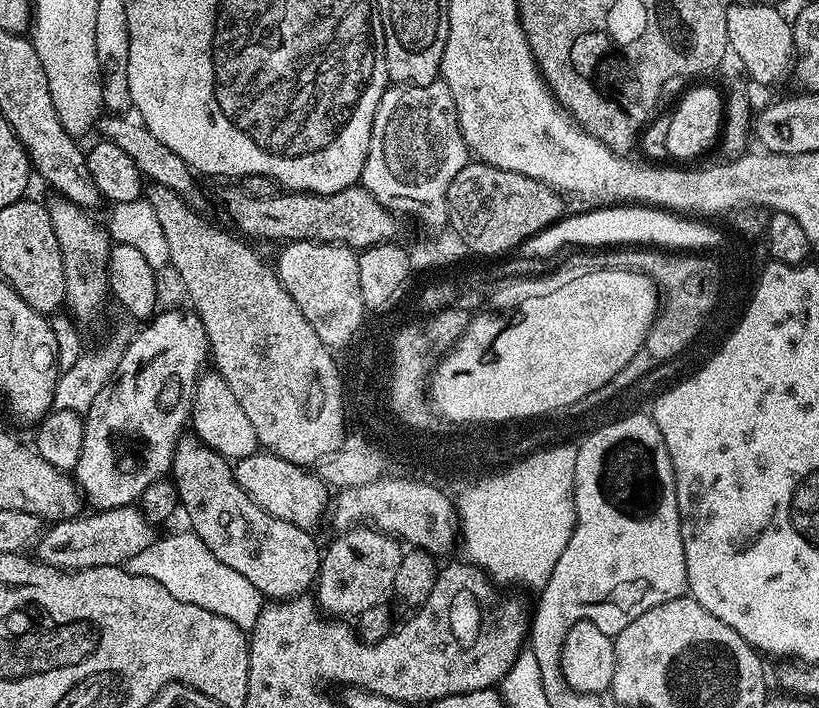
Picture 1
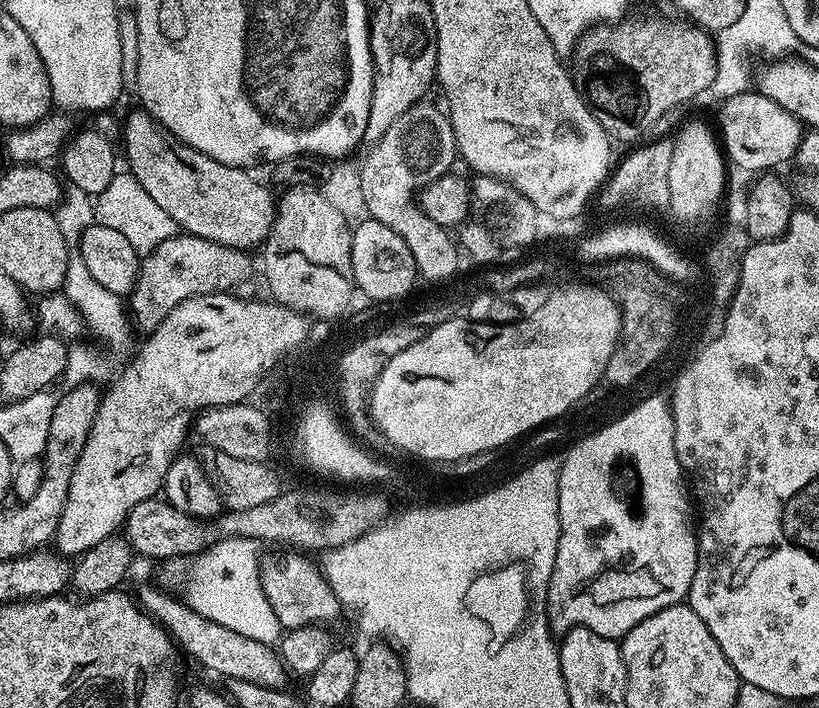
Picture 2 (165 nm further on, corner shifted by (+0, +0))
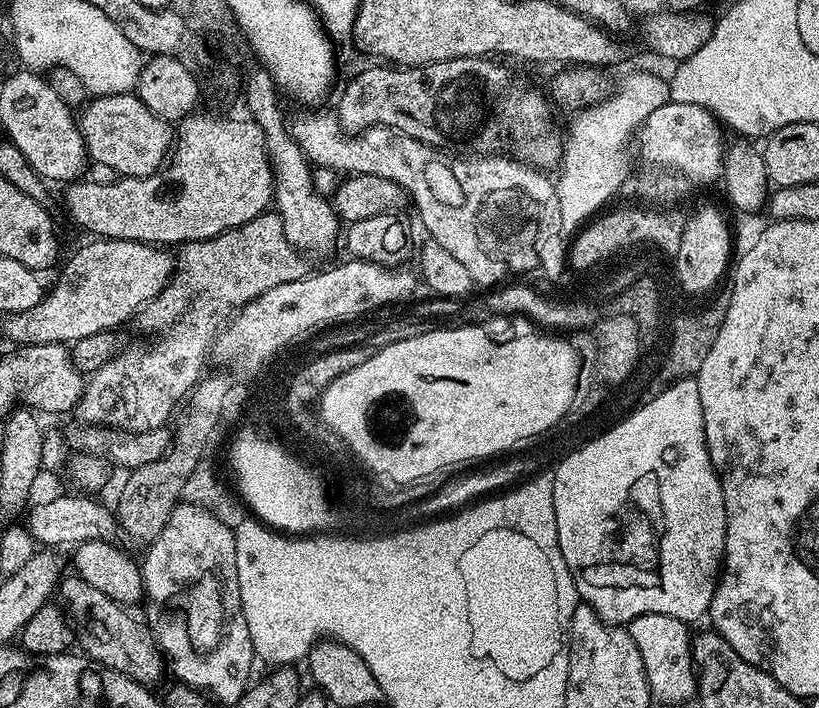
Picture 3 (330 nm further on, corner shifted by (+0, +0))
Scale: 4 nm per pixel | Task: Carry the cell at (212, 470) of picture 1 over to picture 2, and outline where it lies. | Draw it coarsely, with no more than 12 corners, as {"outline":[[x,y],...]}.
{"outline":[[304,554],[265,559],[281,629],[328,626],[342,605]]}

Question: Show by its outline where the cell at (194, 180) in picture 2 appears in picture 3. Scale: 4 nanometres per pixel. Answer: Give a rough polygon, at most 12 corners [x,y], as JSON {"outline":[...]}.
{"outline":[[132,92],[89,99],[88,160],[117,177],[164,167],[173,125]]}

